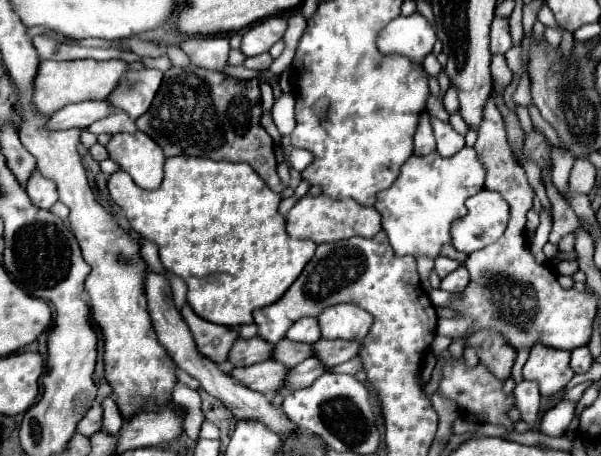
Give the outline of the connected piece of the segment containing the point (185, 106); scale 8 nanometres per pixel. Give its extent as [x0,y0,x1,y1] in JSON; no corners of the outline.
[135,67,285,193]

